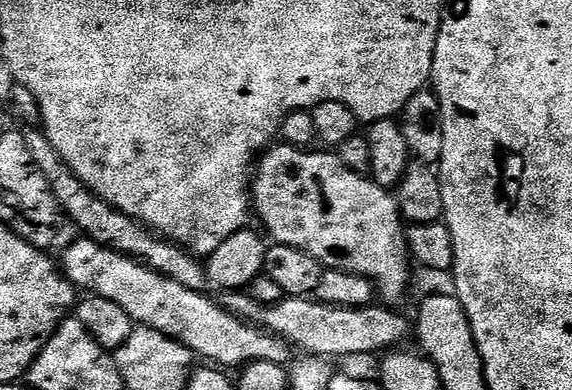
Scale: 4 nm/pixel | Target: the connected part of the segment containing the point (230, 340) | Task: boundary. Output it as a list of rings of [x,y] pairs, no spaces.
[[[80,236],[77,242],[72,242],[64,250],[64,262],[62,261],[62,273],[77,291],[87,292],[89,295],[106,300],[114,300],[114,304],[120,305],[126,313],[132,317],[136,326],[145,326],[154,332],[162,332],[162,336],[173,338],[191,350],[197,359],[205,358],[205,363],[215,364],[220,368],[243,368],[252,362],[273,362],[279,366],[287,363],[290,347],[284,339],[277,334],[269,334],[267,330],[250,322],[244,322],[238,316],[234,316],[229,310],[224,309],[219,301],[211,302],[207,293],[191,290],[178,280],[170,280],[158,272],[154,272],[149,266],[143,266],[125,254],[114,252],[94,240]]]

